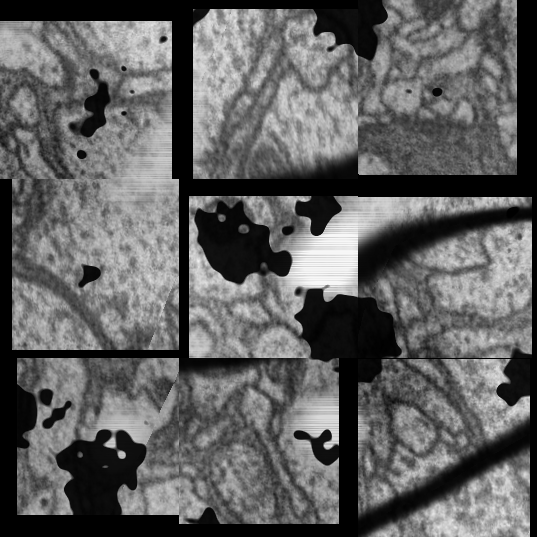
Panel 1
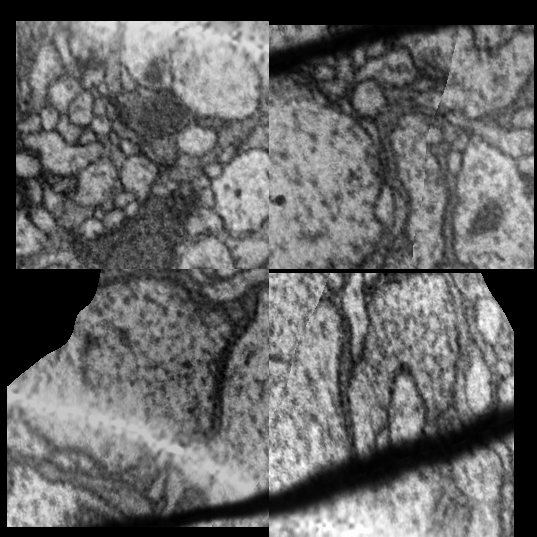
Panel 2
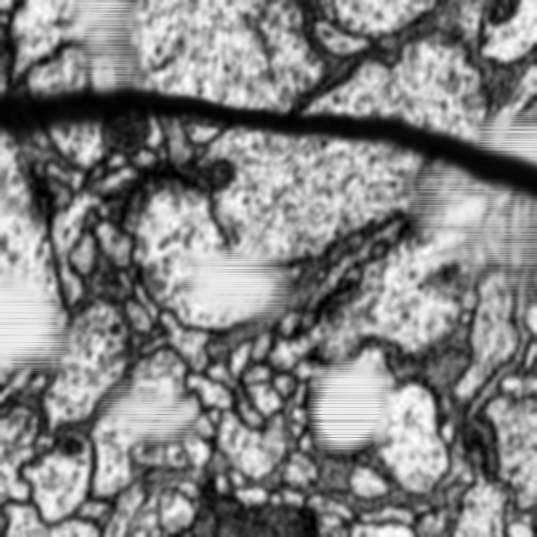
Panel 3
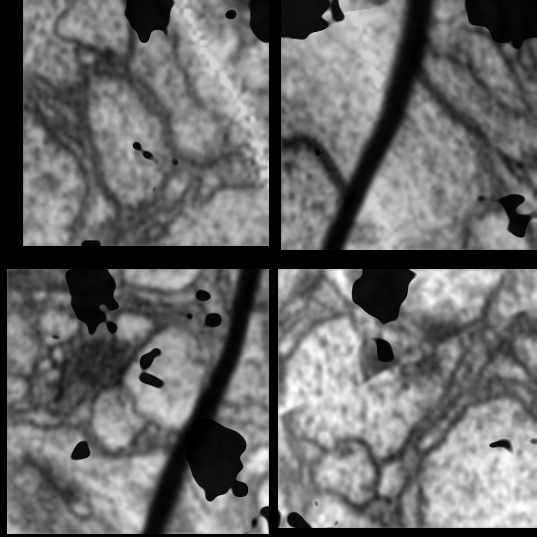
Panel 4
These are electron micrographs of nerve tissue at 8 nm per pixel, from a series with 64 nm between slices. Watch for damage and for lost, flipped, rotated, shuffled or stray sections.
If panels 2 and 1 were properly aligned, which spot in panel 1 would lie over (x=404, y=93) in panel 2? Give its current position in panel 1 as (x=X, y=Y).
(x=222, y=420)

